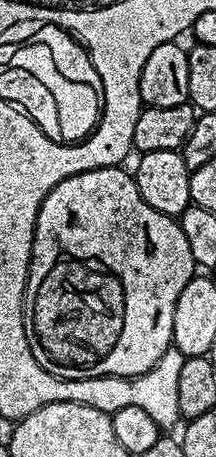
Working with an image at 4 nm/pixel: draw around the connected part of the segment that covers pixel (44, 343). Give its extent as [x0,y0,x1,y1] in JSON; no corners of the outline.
[23,166,197,380]

